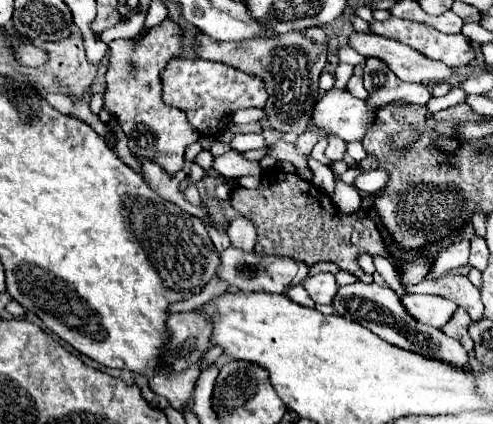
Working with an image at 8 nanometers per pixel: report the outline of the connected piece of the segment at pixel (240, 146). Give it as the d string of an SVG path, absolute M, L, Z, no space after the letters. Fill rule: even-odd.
M257 133L237 135L237 137L233 137L233 141L231 141L231 147L233 147L235 151L241 151L241 153L251 151L251 149L259 149L259 147L263 147L263 145L265 145L265 139L263 139L261 135L257 135Z

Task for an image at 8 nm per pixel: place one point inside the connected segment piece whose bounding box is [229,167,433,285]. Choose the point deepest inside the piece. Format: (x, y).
(293, 218)

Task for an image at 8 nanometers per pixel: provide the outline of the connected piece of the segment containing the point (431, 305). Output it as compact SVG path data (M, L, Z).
M405 295L401 301L415 319L437 329L441 329L453 317L455 309L459 309L453 301L437 295Z

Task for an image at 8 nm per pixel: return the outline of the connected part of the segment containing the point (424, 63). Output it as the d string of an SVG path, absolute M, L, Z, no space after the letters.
M353 33L349 37L349 47L365 57L379 57L385 61L391 71L407 83L447 83L455 69L449 65L441 65L439 61L431 61L429 57L423 57L421 53L415 53L415 49L391 41L387 37L379 35L367 35L367 33Z

